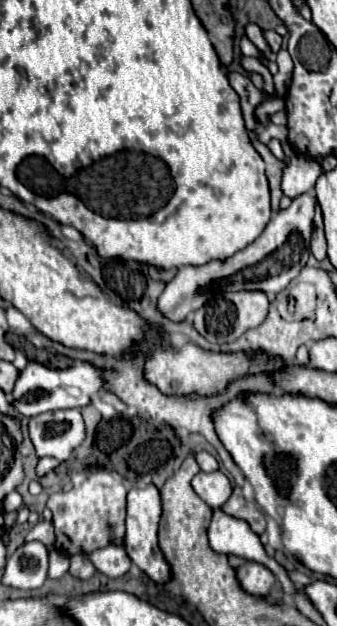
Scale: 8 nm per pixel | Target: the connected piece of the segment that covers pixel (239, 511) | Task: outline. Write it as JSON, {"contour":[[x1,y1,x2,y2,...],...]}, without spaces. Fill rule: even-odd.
{"contour":[[235,487,235,489,233,489,231,501,227,501,221,509,223,509,227,515,245,519,245,521,249,523,249,527,251,527,257,535,261,535,261,533,265,531,265,517,263,517,263,513,255,507,255,503,245,501,241,487]]}

